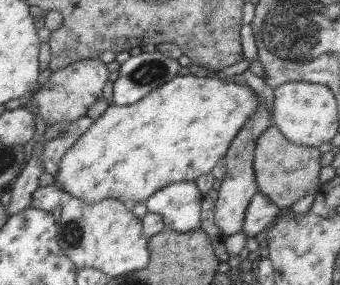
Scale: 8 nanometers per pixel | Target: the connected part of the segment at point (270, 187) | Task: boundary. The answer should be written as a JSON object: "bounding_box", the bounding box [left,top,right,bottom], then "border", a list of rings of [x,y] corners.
{"bounding_box":[253,126,322,211],"border":[[[270,126],[256,139],[254,149],[253,169],[258,191],[284,211],[289,210],[292,203],[312,193],[319,184],[322,154],[317,147],[291,143],[276,126]]]}

